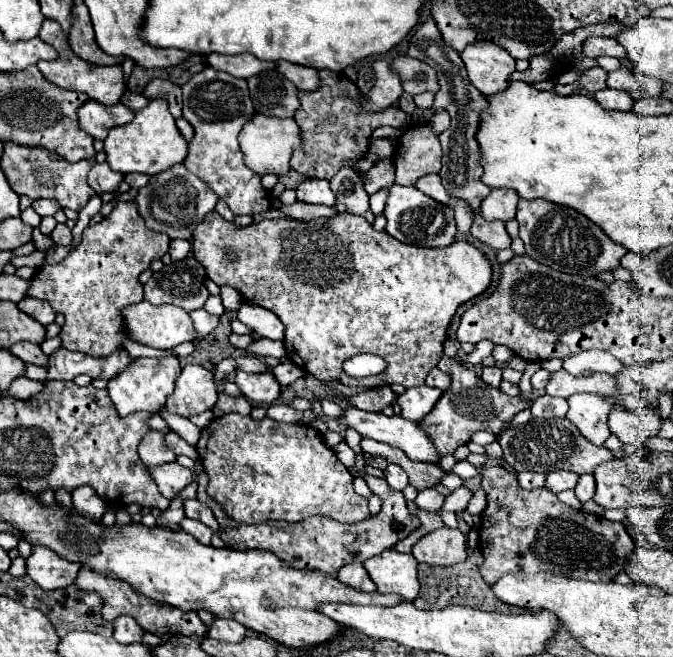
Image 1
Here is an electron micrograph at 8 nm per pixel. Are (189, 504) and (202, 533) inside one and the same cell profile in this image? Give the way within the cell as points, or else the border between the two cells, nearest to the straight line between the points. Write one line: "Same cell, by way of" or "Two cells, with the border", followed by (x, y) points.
Two cells, with the border (185, 516), (201, 521), (206, 527), (210, 527), (215, 532)

